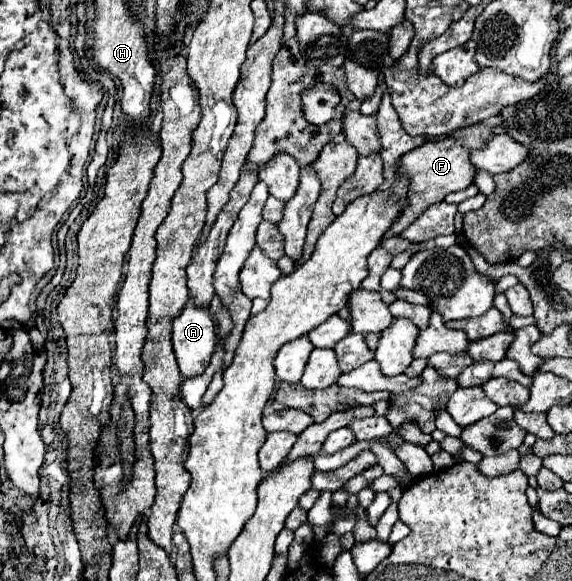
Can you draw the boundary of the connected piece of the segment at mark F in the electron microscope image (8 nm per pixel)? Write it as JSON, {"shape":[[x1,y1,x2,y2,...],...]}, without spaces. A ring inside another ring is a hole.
{"shape":[[473,123,473,125,463,127,459,131,463,133,463,137,447,135,445,139,439,139,437,143,427,141,421,147,409,151,405,157,401,157,401,161,399,161,399,175,411,177,409,207,401,213,401,217,385,233,385,239,401,235,401,231,405,231,423,211,427,211,435,203,441,203,447,193,463,191,463,189,467,189,473,183,477,169,473,167,473,163,469,159,469,153,473,153,475,149,483,147,495,135,495,127,485,127,483,123]]}

